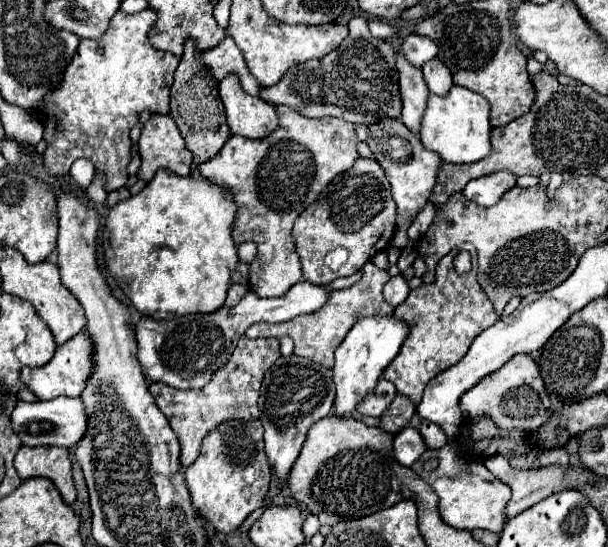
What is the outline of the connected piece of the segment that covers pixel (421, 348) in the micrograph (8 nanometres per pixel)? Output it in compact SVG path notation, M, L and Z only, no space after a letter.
M460 247L452 249L442 259L444 269L436 269L436 281L432 285L420 285L418 289L410 291L408 299L394 311L394 317L408 323L410 333L404 339L404 347L400 349L398 357L394 357L394 361L384 371L384 379L392 381L396 391L410 397L416 405L422 399L426 383L444 369L456 365L468 351L470 343L500 319L494 313L492 301L488 301L488 295L478 285L478 267L474 265L466 277L454 271L452 261L460 251Z

